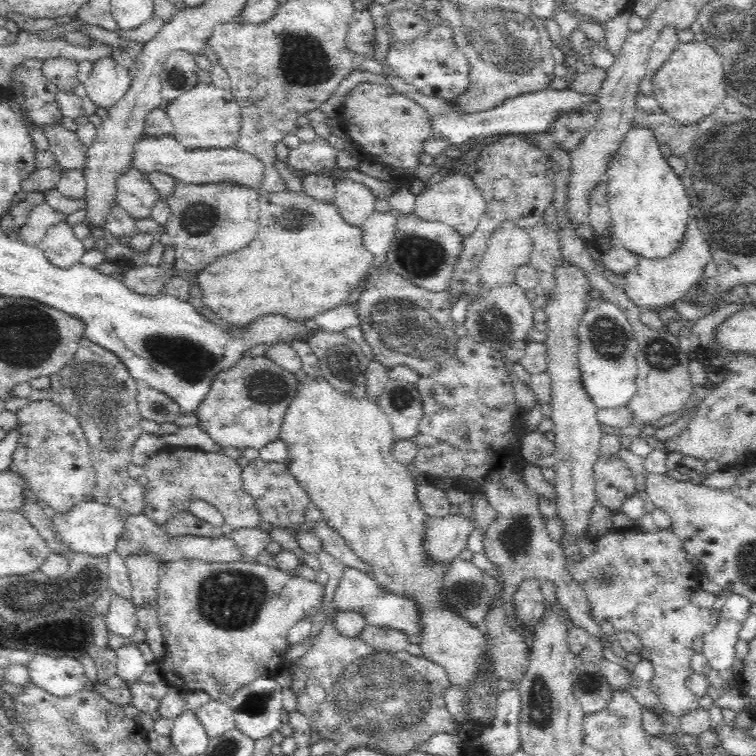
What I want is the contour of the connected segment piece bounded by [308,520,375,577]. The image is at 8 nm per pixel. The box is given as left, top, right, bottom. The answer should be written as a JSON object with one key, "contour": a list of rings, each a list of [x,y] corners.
{"contour":[[[320,520],[310,525],[308,531],[313,532],[324,540],[327,552],[332,556],[341,559],[346,567],[357,568],[366,575],[375,576],[371,566],[350,548],[346,539],[334,527],[325,524],[324,521]]]}

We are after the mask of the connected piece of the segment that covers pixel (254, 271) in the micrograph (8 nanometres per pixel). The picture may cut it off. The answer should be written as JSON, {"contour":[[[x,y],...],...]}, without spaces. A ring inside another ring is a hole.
{"contour":[[[286,190],[275,194],[264,194],[264,196],[259,197],[258,207],[259,230],[256,233],[256,238],[250,242],[250,246],[246,246],[244,250],[220,256],[213,264],[210,264],[210,266],[207,266],[204,270],[196,274],[203,302],[224,322],[236,325],[248,325],[255,322],[258,318],[270,314],[288,315],[292,319],[311,318],[322,311],[331,310],[330,308],[338,306],[344,298],[348,298],[348,295],[358,287],[358,282],[366,278],[369,272],[374,269],[375,255],[364,247],[364,229],[358,226],[351,226],[350,223],[346,222],[340,213],[340,209],[338,209],[338,206],[334,202],[322,202],[310,197],[303,191]]]}

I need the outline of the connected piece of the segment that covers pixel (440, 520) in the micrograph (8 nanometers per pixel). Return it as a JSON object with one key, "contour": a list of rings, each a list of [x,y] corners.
{"contour":[[[459,514],[444,517],[427,515],[422,534],[424,563],[430,567],[451,563],[467,546],[473,525],[472,518]]]}

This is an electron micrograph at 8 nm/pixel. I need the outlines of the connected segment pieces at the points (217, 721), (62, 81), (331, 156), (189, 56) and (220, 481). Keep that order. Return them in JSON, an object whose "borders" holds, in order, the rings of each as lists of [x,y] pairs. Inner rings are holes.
{"borders":[[[[208,700],[194,712],[197,722],[205,729],[209,740],[235,728],[233,711],[220,700]]],[[[50,56],[44,58],[42,62],[42,75],[57,88],[65,88],[68,92],[73,92],[73,88],[79,82],[79,62],[77,58],[71,56]]],[[[316,136],[314,140],[300,141],[298,147],[290,150],[288,166],[292,166],[297,170],[306,171],[308,173],[319,173],[336,167],[337,149],[330,145],[326,138]]],[[[172,50],[158,72],[161,83],[161,95],[164,100],[178,98],[184,90],[196,85],[197,66],[194,62],[195,53],[187,50]]],[[[170,444],[164,446],[160,454],[154,456],[143,468],[148,480],[144,511],[160,524],[167,524],[174,512],[185,510],[192,494],[211,502],[223,514],[224,522],[233,529],[252,528],[262,521],[255,500],[242,486],[241,467],[237,460],[232,460],[221,451],[194,451]]]]}

